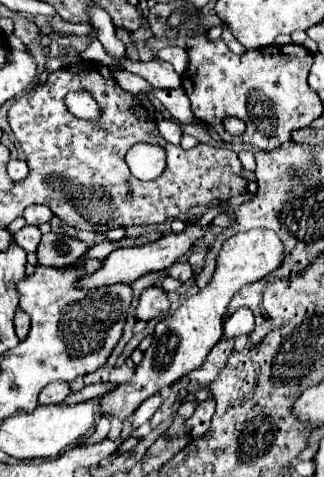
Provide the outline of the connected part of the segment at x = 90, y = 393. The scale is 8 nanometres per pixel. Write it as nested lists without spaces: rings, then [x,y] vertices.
[[[104,382],[104,384],[86,386],[86,388],[82,388],[78,394],[70,394],[70,396],[66,398],[66,402],[68,402],[68,404],[86,402],[86,400],[90,400],[90,398],[98,398],[98,396],[104,396],[104,394],[108,394],[108,392],[110,392],[110,390],[114,390],[114,388],[116,388],[116,384],[112,384],[112,382]]]

